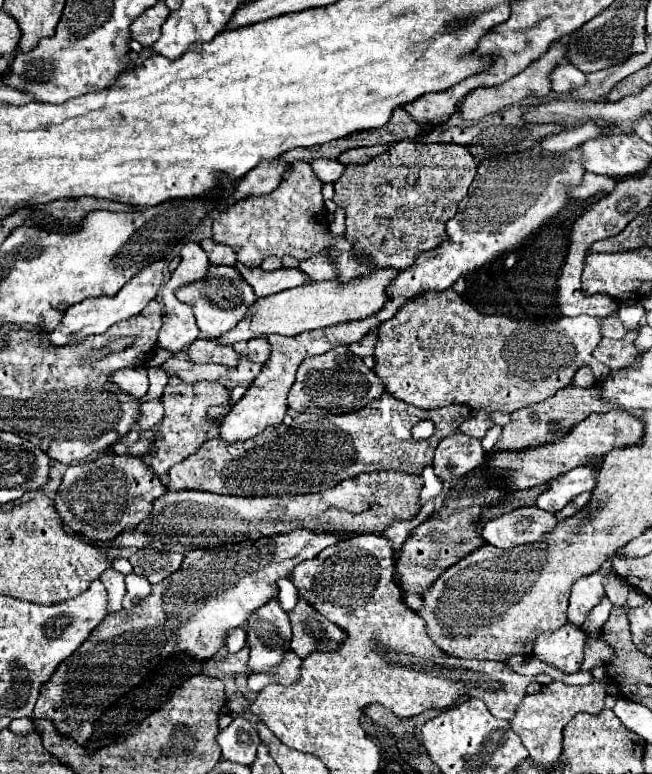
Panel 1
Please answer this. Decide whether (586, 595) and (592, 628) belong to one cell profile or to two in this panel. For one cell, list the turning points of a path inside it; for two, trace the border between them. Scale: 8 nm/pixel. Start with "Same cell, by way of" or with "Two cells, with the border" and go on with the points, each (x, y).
Two cells, with the border (581, 629), (583, 623), (586, 621), (586, 618), (588, 617), (588, 614), (595, 606), (597, 606), (600, 603), (600, 600), (605, 595)

